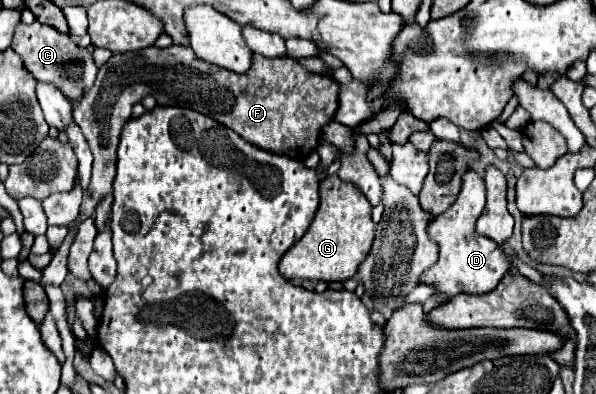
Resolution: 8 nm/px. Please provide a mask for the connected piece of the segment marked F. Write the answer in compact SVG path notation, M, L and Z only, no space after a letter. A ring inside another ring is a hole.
M186 45L170 47L146 47L144 51L112 55L106 65L100 67L94 87L74 109L74 121L80 125L90 151L94 155L92 179L80 215L74 221L78 227L84 219L92 217L100 199L112 193L112 181L116 175L116 147L120 131L130 119L130 107L140 103L146 95L154 95L158 105L176 105L194 109L234 129L242 139L272 153L280 153L298 161L304 161L320 143L322 127L334 119L338 109L340 83L330 75L316 75L300 67L292 57L268 59L252 55L248 73L234 73L224 67L198 59Z

